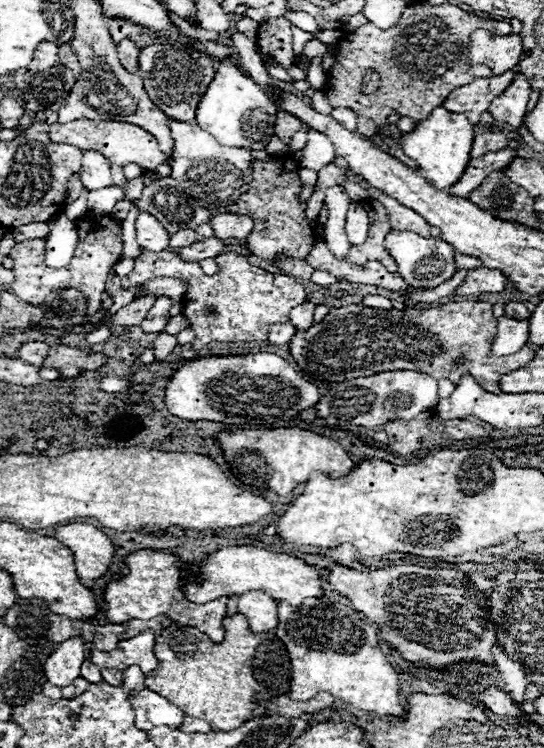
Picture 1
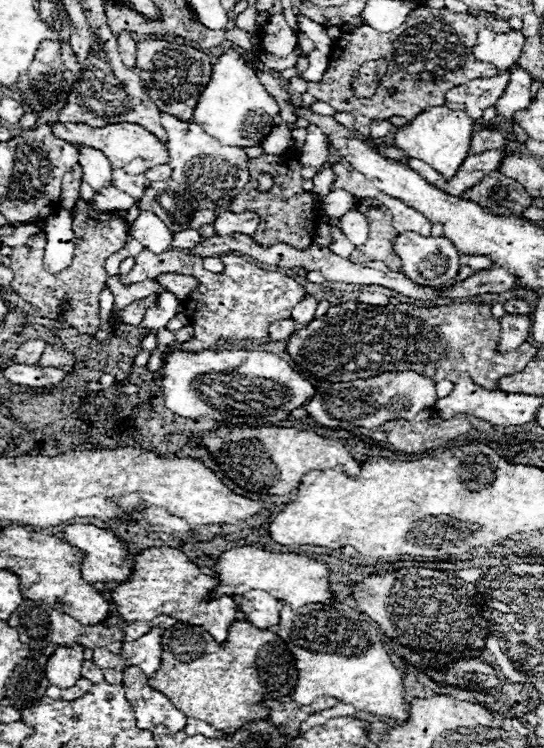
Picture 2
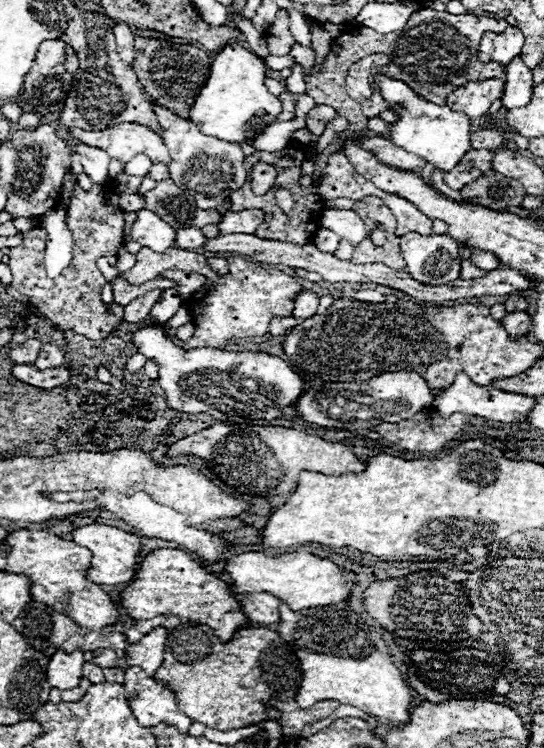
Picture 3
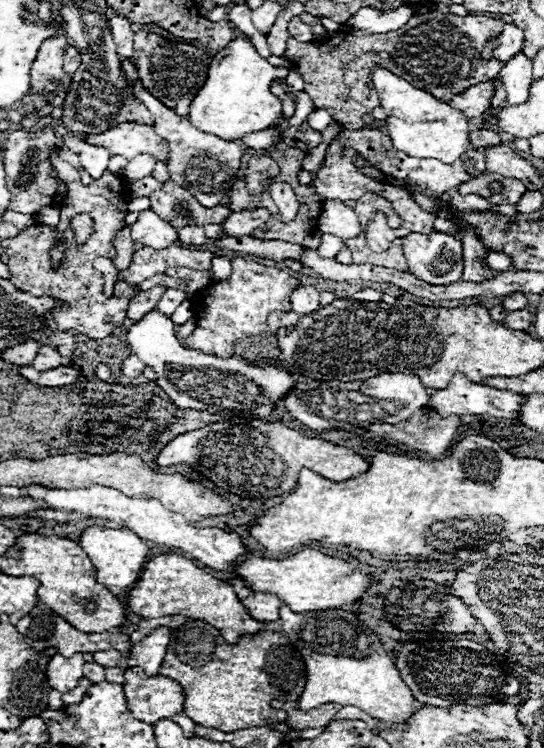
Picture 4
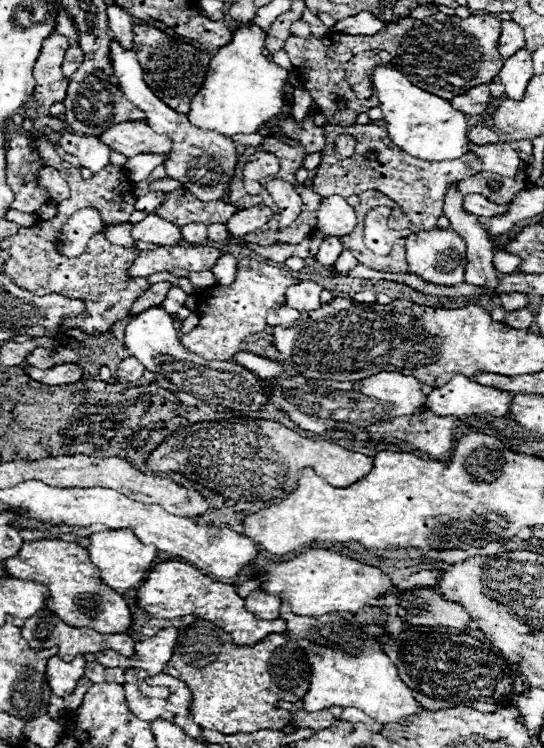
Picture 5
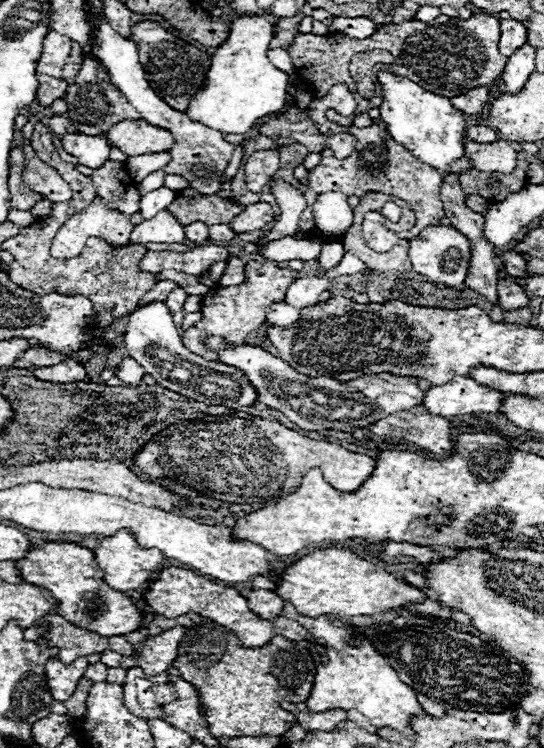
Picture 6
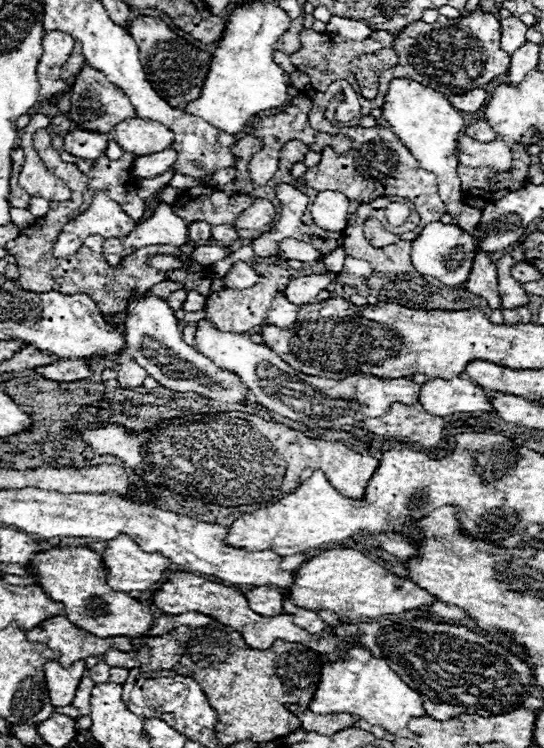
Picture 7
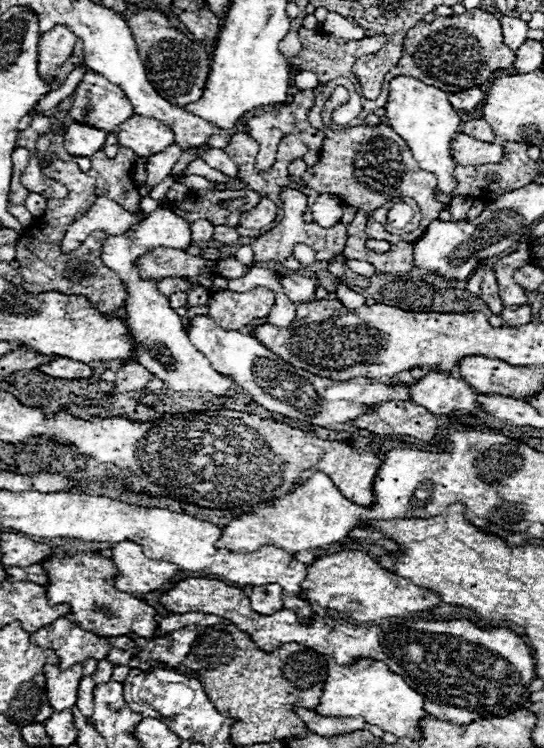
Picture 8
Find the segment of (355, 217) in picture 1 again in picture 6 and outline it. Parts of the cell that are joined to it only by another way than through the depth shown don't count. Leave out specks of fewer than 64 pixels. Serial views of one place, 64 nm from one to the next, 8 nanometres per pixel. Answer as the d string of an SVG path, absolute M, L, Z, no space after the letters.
M340 192L320 194L314 204L316 228L328 236L342 236L350 226L354 212L348 206L348 198Z

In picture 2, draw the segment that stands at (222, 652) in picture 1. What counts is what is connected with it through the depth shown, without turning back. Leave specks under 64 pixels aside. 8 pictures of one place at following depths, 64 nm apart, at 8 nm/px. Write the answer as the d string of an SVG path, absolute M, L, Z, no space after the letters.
M234 620L228 638L218 644L206 630L176 622L162 632L162 664L148 676L148 684L168 696L188 718L200 718L216 730L232 732L246 722L270 716L270 710L262 706L266 700L264 686L260 686L260 678L256 678L252 670L256 670L256 654L260 654L260 646L268 646L272 638L276 638L276 634L270 630L256 630L246 620Z

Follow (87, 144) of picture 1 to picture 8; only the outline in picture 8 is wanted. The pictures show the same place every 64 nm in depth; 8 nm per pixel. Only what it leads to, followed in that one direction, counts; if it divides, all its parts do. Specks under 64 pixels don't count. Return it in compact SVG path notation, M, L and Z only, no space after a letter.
M138 114L116 128L116 138L120 146L134 150L136 156L152 156L174 144L174 134L168 126Z

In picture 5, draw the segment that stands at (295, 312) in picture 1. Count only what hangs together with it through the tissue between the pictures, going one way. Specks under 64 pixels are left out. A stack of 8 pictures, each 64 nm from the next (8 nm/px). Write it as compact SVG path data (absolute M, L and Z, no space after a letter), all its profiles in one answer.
M300 282L298 286L290 286L288 288L288 306L298 310L298 312L308 312L308 310L316 310L322 302L320 302L320 292L322 286L316 282Z

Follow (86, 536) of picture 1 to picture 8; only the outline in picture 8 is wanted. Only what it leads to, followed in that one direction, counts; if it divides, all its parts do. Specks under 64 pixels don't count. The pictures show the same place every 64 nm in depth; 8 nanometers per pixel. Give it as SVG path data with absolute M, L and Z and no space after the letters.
M116 542L112 546L110 560L116 564L116 590L126 594L148 594L154 590L164 590L174 576L178 566L164 560L146 558L142 548L134 542Z

